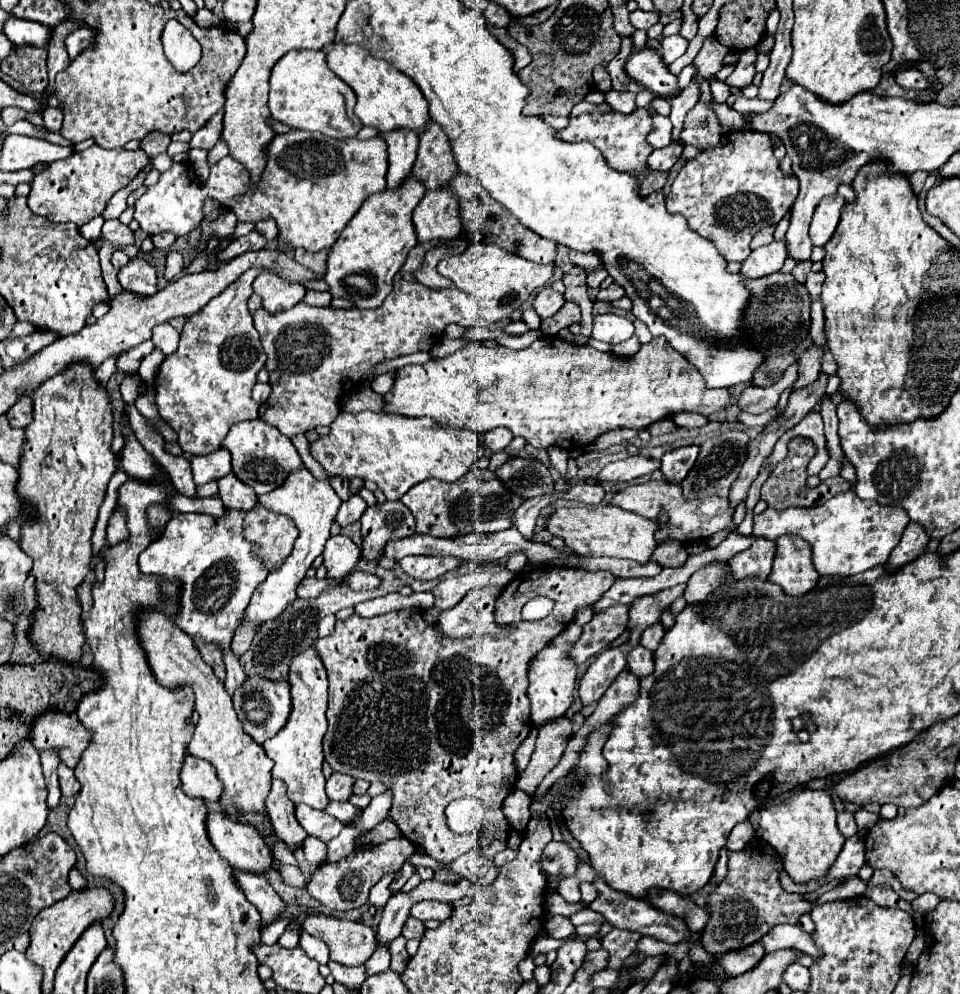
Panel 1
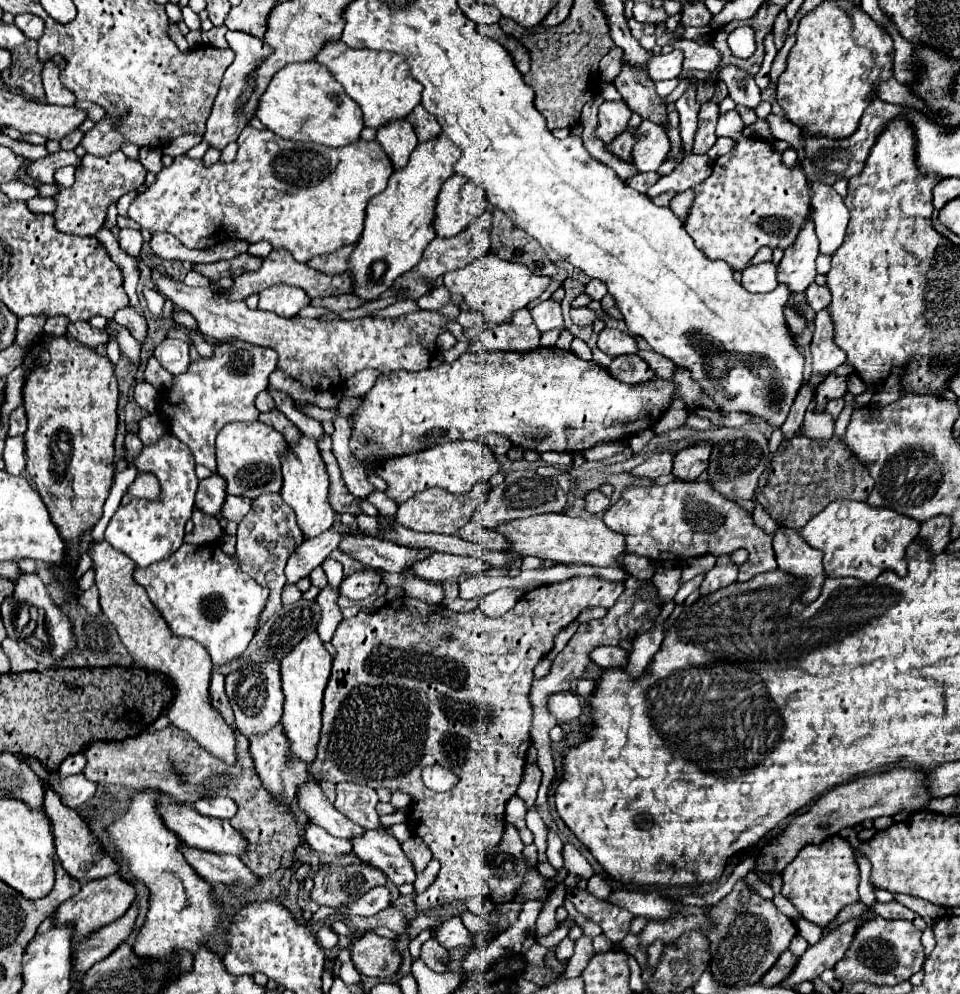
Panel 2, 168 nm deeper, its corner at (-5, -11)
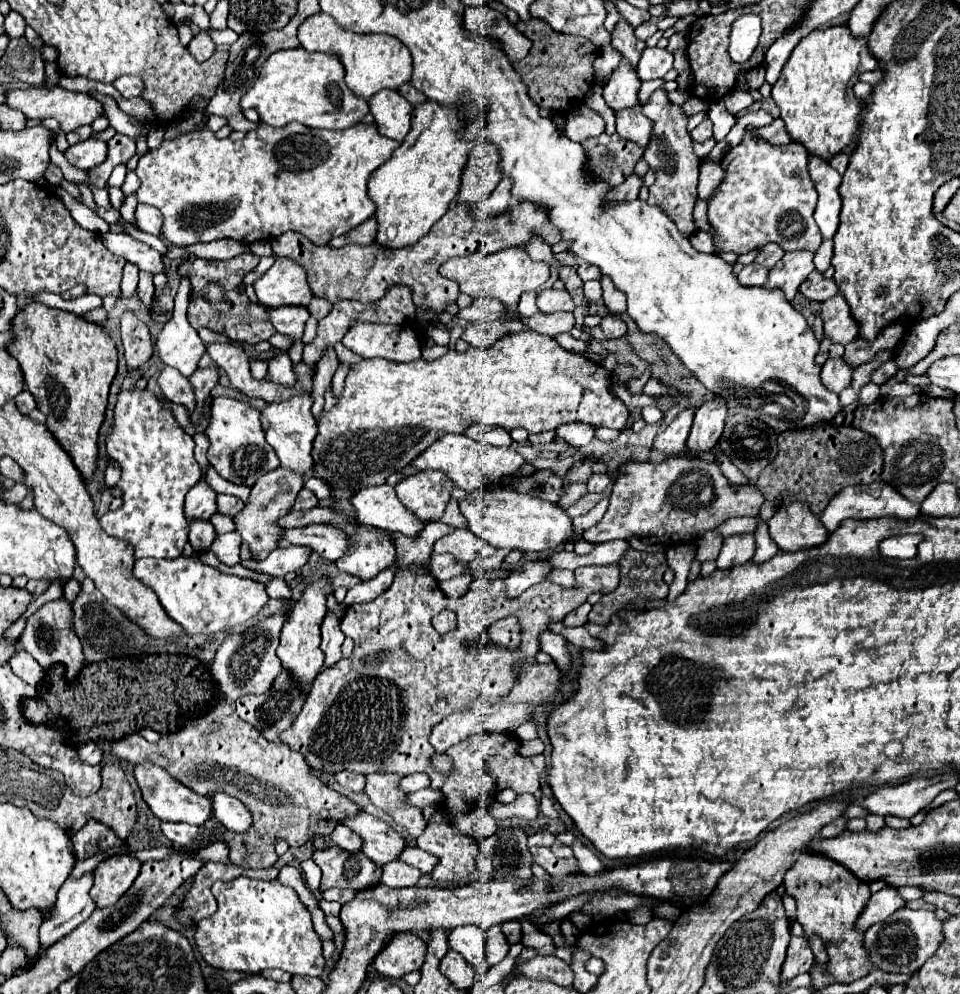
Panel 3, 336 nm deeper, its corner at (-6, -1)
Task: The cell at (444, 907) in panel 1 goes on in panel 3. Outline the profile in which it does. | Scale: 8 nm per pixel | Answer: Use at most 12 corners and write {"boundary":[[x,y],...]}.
{"boundary":[[456,926],[450,948],[460,952],[480,976],[490,970],[486,934],[478,926]]}

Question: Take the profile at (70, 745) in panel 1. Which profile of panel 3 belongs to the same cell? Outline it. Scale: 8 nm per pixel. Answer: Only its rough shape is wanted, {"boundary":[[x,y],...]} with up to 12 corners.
{"boundary":[[224,696],[156,744],[114,742],[252,814],[224,830],[232,864],[272,868],[360,812]]}

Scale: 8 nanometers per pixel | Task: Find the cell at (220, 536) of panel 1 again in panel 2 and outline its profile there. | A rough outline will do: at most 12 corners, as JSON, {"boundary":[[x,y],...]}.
{"boundary":[[217,546],[133,580],[215,666],[245,652],[267,588]]}

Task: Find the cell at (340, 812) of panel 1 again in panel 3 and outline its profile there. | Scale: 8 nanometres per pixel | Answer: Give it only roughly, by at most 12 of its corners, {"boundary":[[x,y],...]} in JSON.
{"boundary":[[406,848],[398,860],[428,874],[436,858],[420,848]]}

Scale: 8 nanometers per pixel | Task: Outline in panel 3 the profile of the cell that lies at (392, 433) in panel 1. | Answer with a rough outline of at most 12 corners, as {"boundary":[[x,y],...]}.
{"boundary":[[444,434],[412,466],[472,492],[524,464],[506,446]]}

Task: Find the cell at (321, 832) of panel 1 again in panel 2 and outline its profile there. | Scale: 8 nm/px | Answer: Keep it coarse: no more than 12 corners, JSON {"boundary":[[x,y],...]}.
{"boundary":[[311,822],[307,844],[319,854],[339,856],[353,850],[349,840],[335,838]]}

